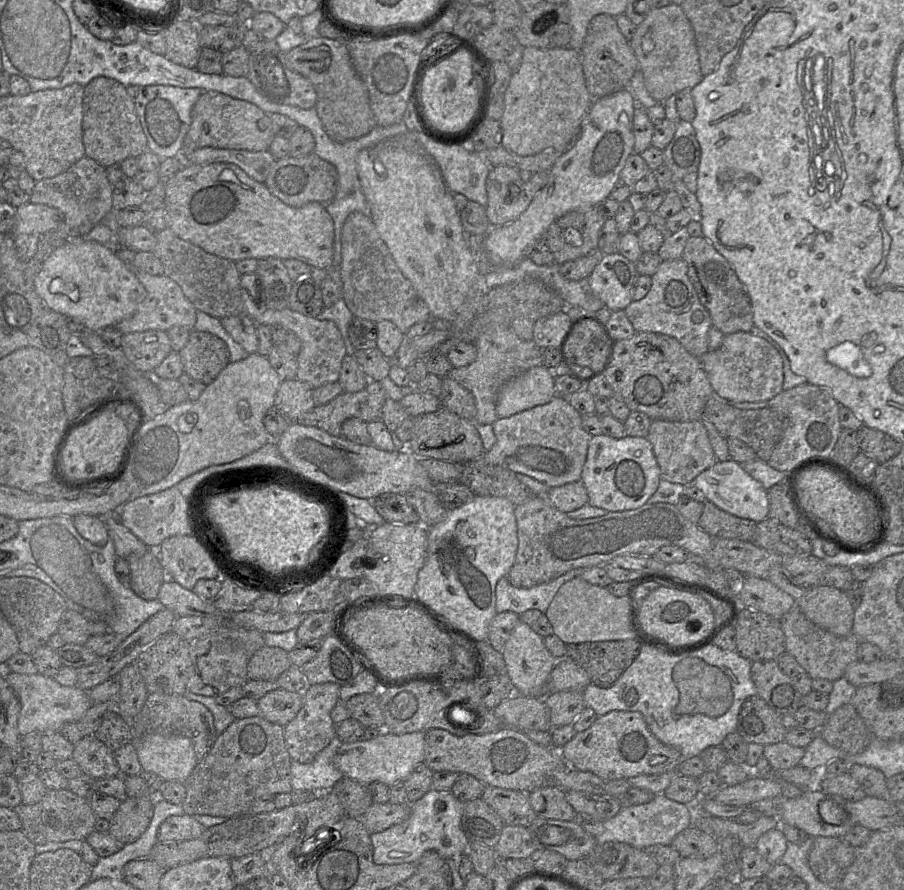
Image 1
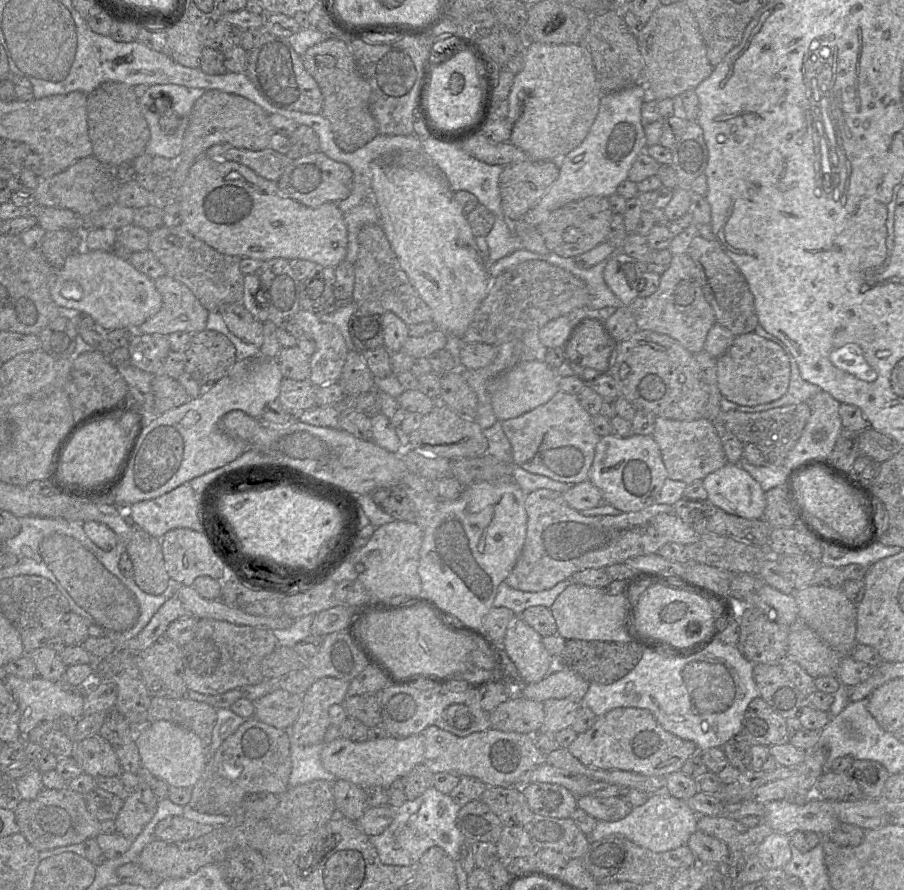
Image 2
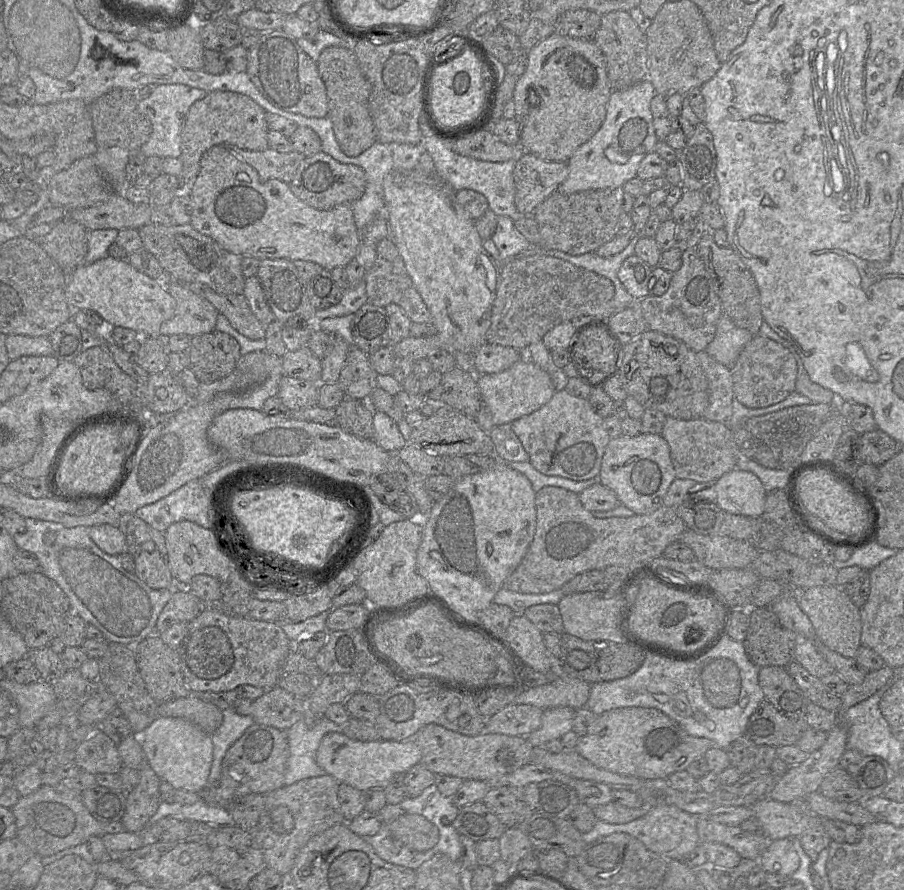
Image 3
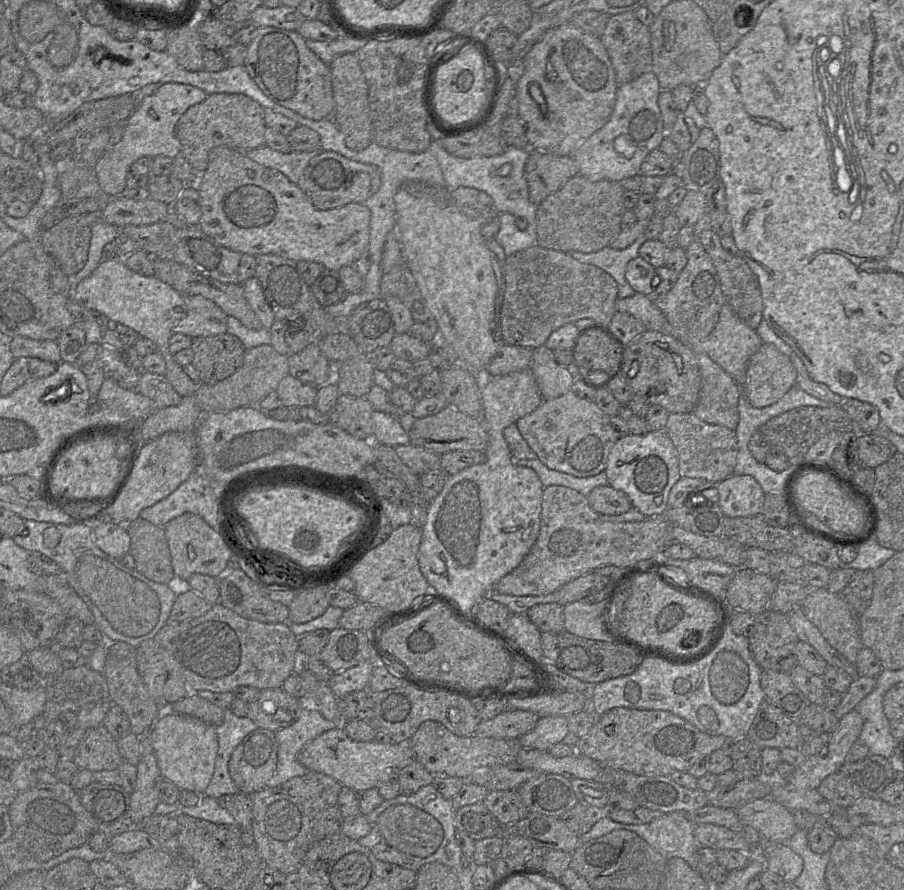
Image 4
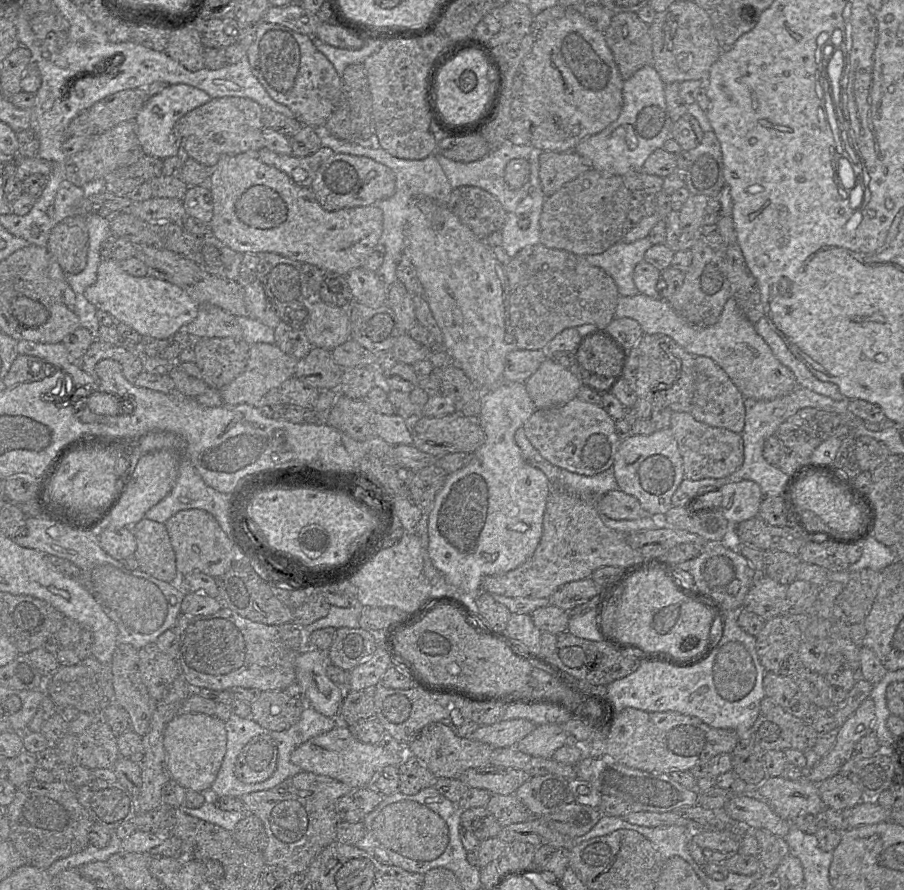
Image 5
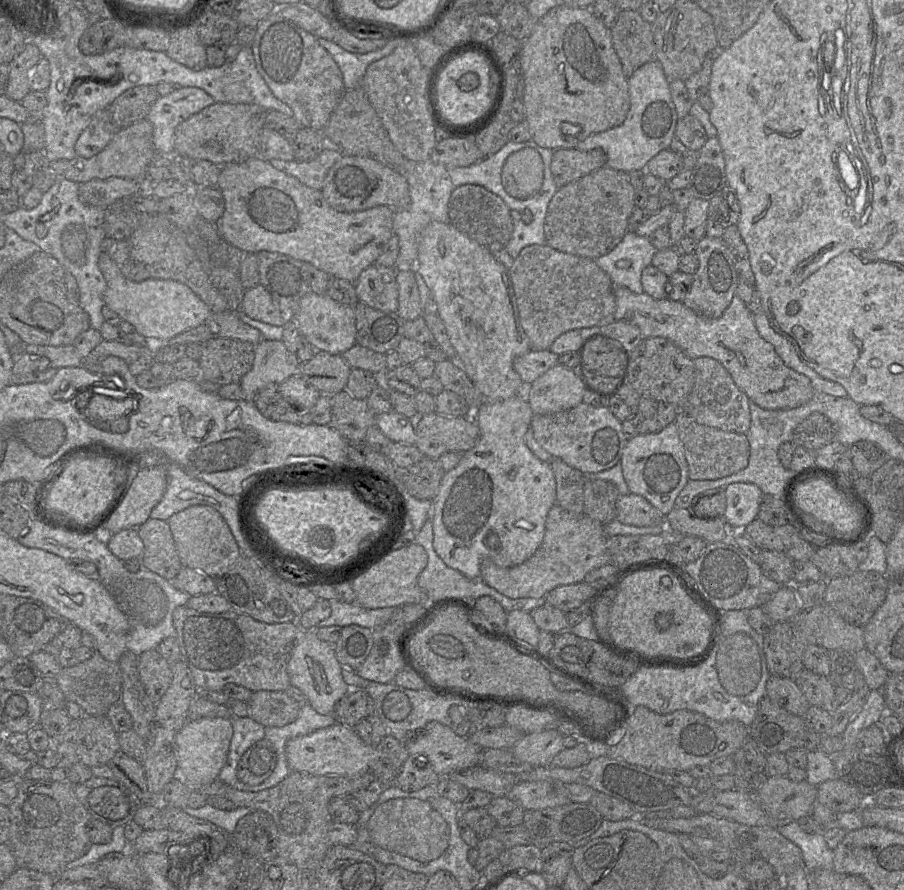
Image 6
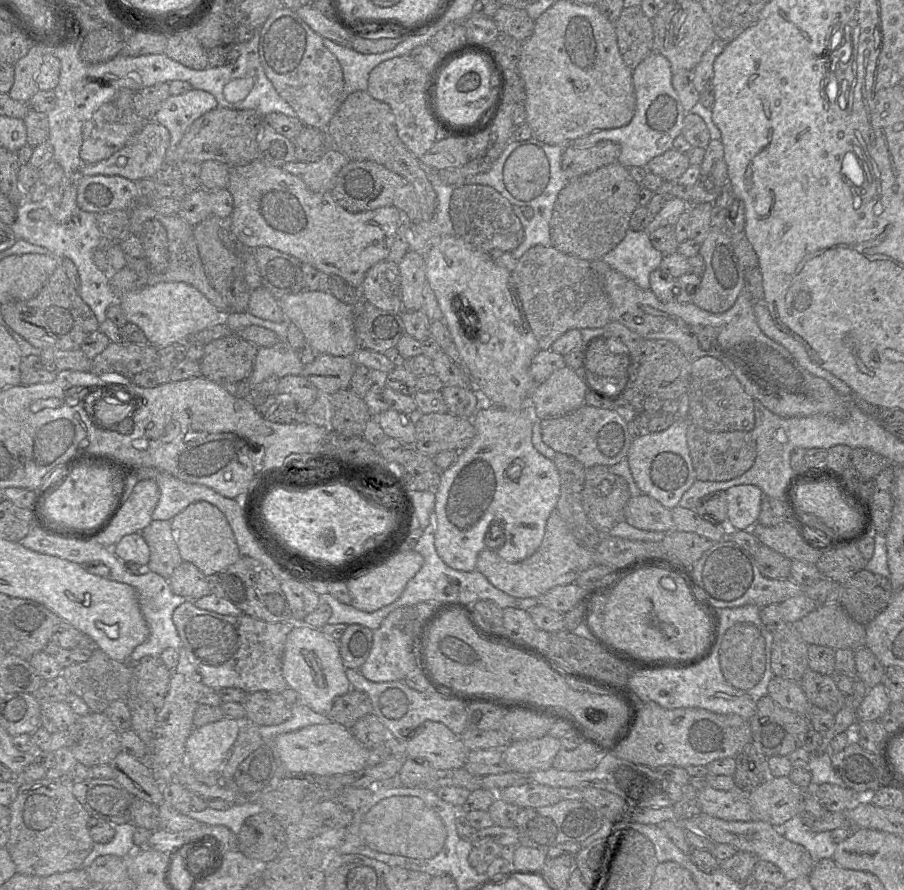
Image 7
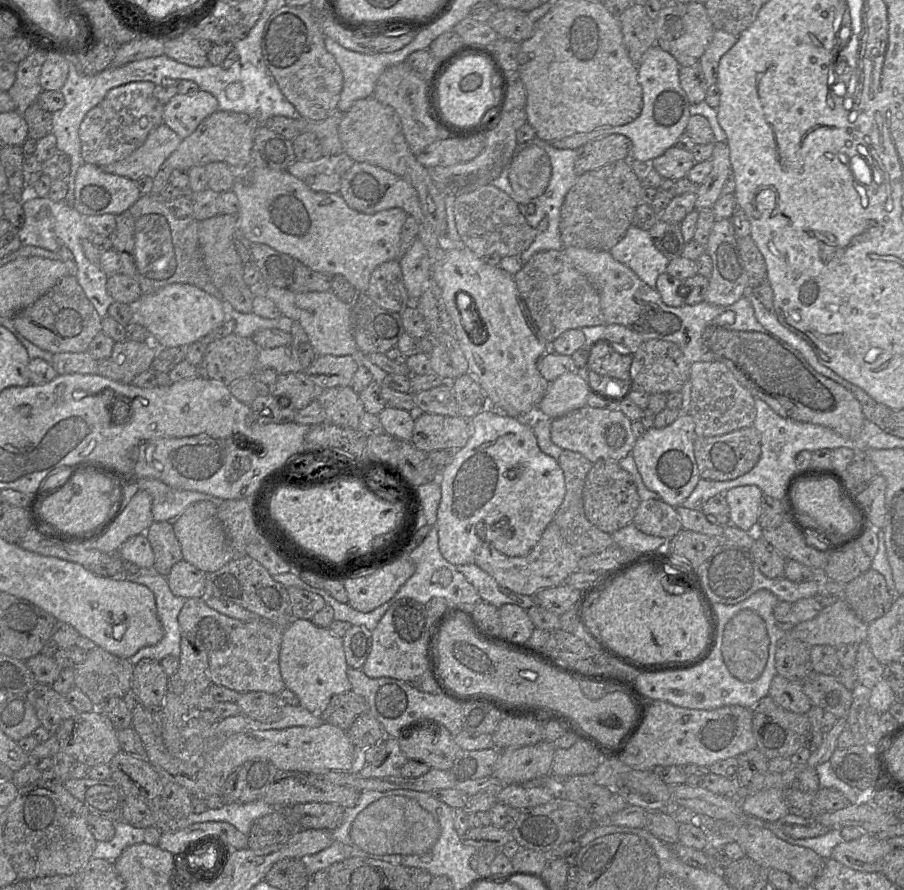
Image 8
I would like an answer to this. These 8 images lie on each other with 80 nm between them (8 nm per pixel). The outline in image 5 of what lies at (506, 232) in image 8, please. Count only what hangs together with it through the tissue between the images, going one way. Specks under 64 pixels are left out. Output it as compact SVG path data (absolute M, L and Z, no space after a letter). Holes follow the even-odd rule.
M475 186L453 189L447 207L481 240L501 231L506 221L507 212L501 203L489 192Z

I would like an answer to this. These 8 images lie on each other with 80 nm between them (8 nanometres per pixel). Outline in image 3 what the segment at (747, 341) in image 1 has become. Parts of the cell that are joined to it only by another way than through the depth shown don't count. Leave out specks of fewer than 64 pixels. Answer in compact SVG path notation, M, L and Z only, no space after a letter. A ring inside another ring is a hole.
M754 335L745 345L730 371L734 397L748 408L764 408L779 403L795 391L797 366L792 354L782 345L761 335Z

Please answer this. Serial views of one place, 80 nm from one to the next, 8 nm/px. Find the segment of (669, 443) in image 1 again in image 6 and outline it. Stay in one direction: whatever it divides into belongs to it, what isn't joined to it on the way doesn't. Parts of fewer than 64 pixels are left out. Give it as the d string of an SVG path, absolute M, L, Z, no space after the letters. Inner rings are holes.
M679 409L674 424L683 444L690 480L715 480L730 476L746 468L750 445L746 434L726 432L697 423L686 409Z

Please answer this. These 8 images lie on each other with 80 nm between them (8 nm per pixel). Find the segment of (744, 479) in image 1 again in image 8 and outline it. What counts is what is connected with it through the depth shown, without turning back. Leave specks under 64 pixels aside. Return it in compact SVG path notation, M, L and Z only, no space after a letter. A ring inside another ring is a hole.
M756 485L738 486L729 489L725 496L730 508L730 523L744 531L757 533L764 496L762 490Z

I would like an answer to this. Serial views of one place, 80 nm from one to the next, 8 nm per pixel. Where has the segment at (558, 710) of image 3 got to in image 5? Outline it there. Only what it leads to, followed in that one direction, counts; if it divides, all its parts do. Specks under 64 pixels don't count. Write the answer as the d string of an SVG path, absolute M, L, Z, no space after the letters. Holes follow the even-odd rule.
M536 725L535 729L521 739L515 747L534 757L552 758L553 753L565 744L567 735L563 725Z

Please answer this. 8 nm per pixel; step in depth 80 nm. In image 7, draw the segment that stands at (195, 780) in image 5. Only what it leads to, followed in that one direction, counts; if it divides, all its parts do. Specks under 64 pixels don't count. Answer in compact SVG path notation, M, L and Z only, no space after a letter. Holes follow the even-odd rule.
M224 717L195 727L186 740L186 762L197 773L219 773L238 737L241 721Z

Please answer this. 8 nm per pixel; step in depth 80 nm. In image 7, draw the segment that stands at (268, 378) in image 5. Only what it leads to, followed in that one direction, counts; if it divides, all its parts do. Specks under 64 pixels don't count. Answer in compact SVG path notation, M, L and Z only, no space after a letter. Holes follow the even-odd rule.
M279 340L271 347L258 348L248 386L252 388L269 377L301 375L303 367L296 351L286 340Z

